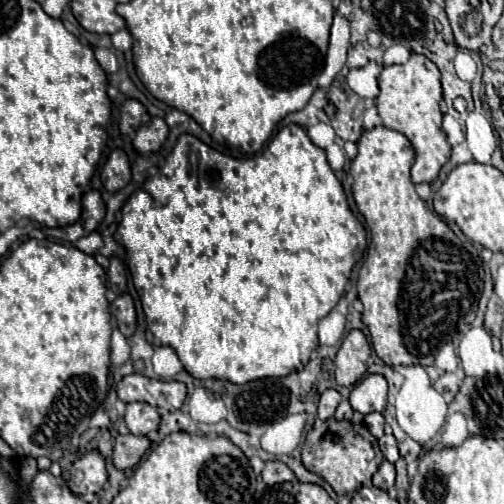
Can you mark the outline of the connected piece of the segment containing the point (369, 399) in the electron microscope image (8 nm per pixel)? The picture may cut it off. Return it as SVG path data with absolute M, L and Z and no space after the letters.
M381 374L365 376L359 384L353 386L349 402L353 410L361 414L383 412L387 404L387 380Z

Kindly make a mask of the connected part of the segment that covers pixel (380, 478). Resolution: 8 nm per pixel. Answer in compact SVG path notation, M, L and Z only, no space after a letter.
M383 460L383 464L379 466L379 470L372 477L372 484L381 490L389 490L395 484L395 466L387 460Z

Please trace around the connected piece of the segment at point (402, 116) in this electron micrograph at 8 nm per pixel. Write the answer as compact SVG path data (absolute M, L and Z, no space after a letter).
M411 54L405 64L383 66L379 74L379 96L375 106L383 120L383 126L397 130L409 138L415 148L415 164L411 168L411 178L415 184L431 182L437 178L441 166L451 156L451 146L445 140L445 132L441 130L441 82L439 82L437 66L423 54Z

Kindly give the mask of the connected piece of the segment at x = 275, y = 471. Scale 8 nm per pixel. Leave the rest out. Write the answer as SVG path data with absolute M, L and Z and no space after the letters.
M269 460L265 462L265 468L261 472L261 478L265 484L273 486L273 484L283 484L283 482L295 482L295 474L293 470L289 470L289 466L285 466L283 462L277 460Z

